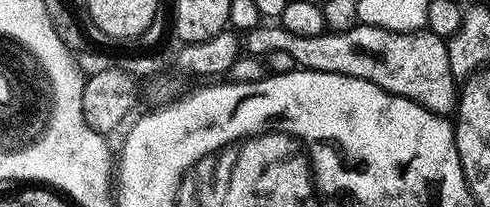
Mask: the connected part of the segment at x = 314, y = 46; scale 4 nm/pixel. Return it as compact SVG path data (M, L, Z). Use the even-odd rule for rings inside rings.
M259 25L256 29L245 32L245 50L255 57L265 57L277 51L283 51L291 55L292 61L299 68L303 67L306 70L303 72L306 73L317 73L322 77L328 75L356 77L360 81L368 81L388 93L410 99L422 107L427 107L435 115L443 117L449 116L457 108L460 87L452 73L452 65L448 65L446 39L443 36L433 35L430 29L389 31L379 27L359 25L347 31L325 30L316 37L296 37L296 33L288 33L288 29L284 29L280 25L274 25L274 27L266 26Z

